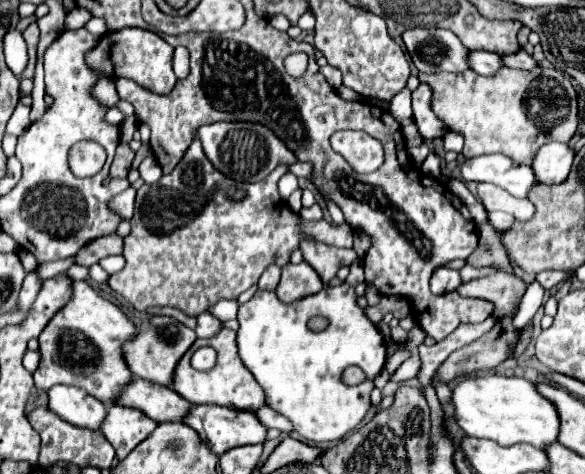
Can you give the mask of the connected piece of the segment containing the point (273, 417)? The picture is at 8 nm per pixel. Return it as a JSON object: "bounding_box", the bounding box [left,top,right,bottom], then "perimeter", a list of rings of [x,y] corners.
{"bounding_box":[256,406,292,432],"perimeter":[[[262,406],[258,412],[256,412],[258,420],[268,426],[268,428],[276,428],[276,430],[282,430],[282,432],[292,432],[292,424],[288,424],[288,420],[284,420],[284,416],[280,416],[278,412],[272,412],[272,408],[268,406]]]}

